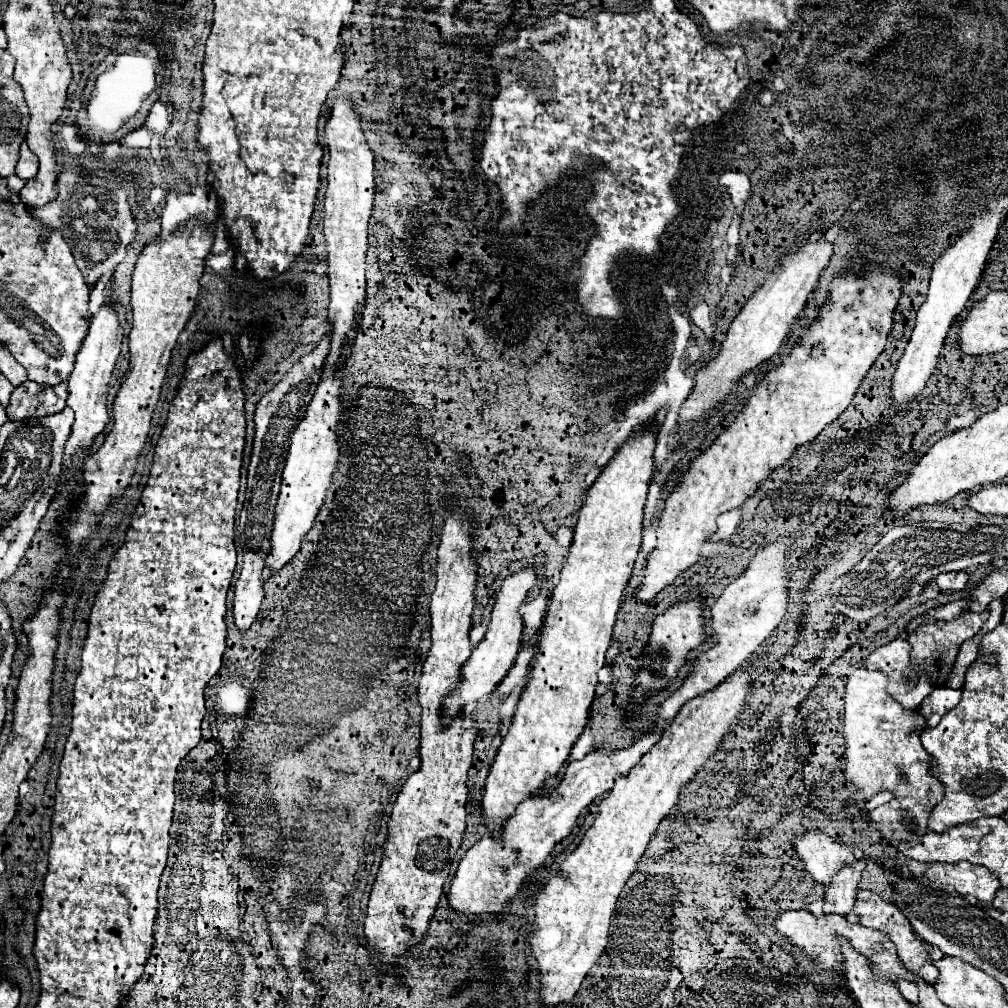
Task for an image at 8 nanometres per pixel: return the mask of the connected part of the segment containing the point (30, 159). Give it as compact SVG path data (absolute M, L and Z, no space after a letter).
M24 142L22 148L20 148L20 160L18 160L18 166L16 166L16 174L20 178L30 180L32 176L36 176L36 172L38 172L38 156Z

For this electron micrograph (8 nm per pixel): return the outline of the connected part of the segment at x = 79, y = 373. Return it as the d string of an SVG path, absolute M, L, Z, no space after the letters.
M102 308L90 322L88 336L84 338L84 344L76 356L76 366L68 378L68 406L74 410L76 420L72 424L70 438L66 442L66 462L64 462L64 476L70 476L70 464L72 456L76 456L80 450L86 450L92 446L92 440L106 428L108 424L108 412L106 412L106 392L108 392L108 382L110 374L114 370L114 362L120 354L124 332L118 324L118 316L110 308Z

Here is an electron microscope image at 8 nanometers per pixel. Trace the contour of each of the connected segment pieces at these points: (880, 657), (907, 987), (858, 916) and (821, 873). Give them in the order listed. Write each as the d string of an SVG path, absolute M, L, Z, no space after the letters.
M904 636L876 648L866 658L866 668L884 670L890 676L888 694L904 708L918 708L920 702L934 690L934 680L912 666L908 640Z
M896 980L900 992L904 994L904 998L910 1002L910 1004L916 1004L918 1000L918 984L908 984L908 980Z
M860 890L858 896L856 896L854 910L846 916L846 920L848 922L854 922L854 924L862 924L866 928L876 928L878 932L884 932L892 940L892 944L896 946L896 952L900 956L900 962L908 968L908 972L918 974L918 976L924 976L924 980L928 980L930 984L936 982L938 968L932 964L932 958L930 958L924 942L916 936L916 932L912 930L908 918L900 912L900 908L894 902L886 902L882 896L878 896L872 890Z
M806 832L804 836L794 838L794 848L804 860L804 868L812 874L812 878L818 878L824 888L832 882L838 868L856 860L848 846L834 842L824 832Z

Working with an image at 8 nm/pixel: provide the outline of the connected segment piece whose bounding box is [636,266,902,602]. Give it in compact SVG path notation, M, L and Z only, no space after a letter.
M876 266L866 272L862 278L856 276L840 276L830 284L830 304L824 306L822 316L810 326L810 330L802 336L802 340L792 348L790 356L782 360L768 376L758 384L756 392L752 394L746 408L738 414L736 422L716 438L716 442L690 466L682 478L682 484L668 496L666 506L660 514L660 524L656 528L656 548L650 552L642 586L636 592L640 602L648 602L656 592L666 588L674 582L674 578L692 566L700 558L700 544L716 532L716 516L726 510L738 508L754 490L760 486L762 480L770 476L770 472L782 466L792 452L810 440L814 440L826 424L836 420L844 408L848 408L852 396L856 394L860 380L866 376L878 354L886 346L888 332L892 328L892 312L900 298L900 280L894 274L882 272Z

